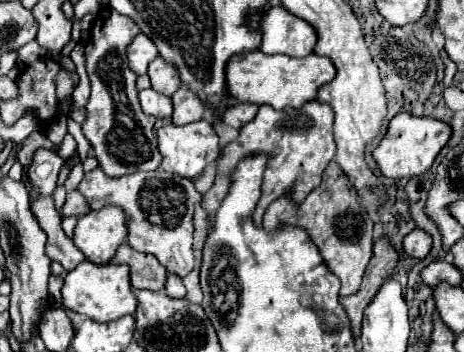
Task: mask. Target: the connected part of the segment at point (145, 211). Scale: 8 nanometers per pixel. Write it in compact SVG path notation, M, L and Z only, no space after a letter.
M97 167L95 171L85 173L83 181L77 187L81 195L89 201L91 209L105 207L105 205L119 205L127 215L129 227L129 245L135 251L151 253L167 267L169 273L177 277L185 277L195 269L195 255L193 255L193 211L195 205L201 203L201 195L195 191L193 183L185 177L167 173L163 169L157 171L137 171L133 175L125 175L113 179Z

